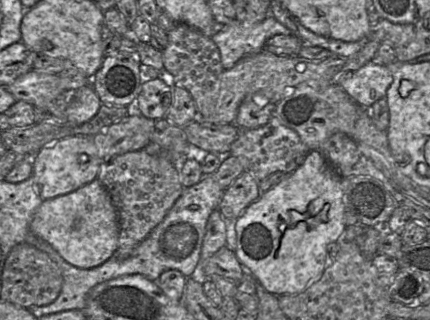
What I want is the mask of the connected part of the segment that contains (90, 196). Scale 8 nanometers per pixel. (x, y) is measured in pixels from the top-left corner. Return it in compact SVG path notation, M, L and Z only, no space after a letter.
M97 178L76 191L44 200L35 211L29 229L77 268L101 265L115 254L118 247L118 212L110 194Z

